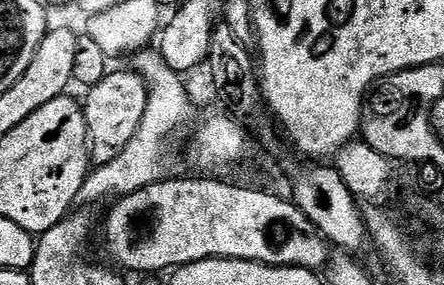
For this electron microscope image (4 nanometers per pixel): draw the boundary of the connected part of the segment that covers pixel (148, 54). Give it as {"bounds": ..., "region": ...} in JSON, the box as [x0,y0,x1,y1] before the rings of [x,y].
{"bounds":[77,46,193,206],"region":[[[147,46],[142,50],[134,53],[132,55],[131,61],[133,60],[133,68],[132,71],[136,73],[136,75],[140,76],[142,80],[145,81],[145,89],[148,90],[147,94],[147,110],[143,110],[143,122],[139,122],[139,130],[135,130],[135,138],[131,138],[131,142],[127,142],[127,146],[123,146],[123,150],[119,153],[115,158],[111,158],[111,162],[107,162],[106,164],[96,165],[90,171],[89,175],[85,177],[85,185],[79,190],[79,194],[77,195],[77,204],[81,206],[85,206],[85,203],[88,200],[101,200],[104,196],[113,196],[112,198],[120,198],[122,196],[127,195],[129,192],[134,192],[135,190],[139,190],[143,186],[151,186],[152,184],[158,184],[160,180],[168,180],[170,179],[171,172],[169,172],[169,159],[173,156],[173,135],[176,134],[177,131],[180,130],[181,127],[184,126],[185,123],[189,120],[189,115],[193,112],[193,104],[189,101],[189,92],[185,89],[185,84],[183,81],[182,73],[176,72],[175,70],[171,70],[171,66],[167,66],[167,62],[160,54],[160,51],[156,47]]]}

